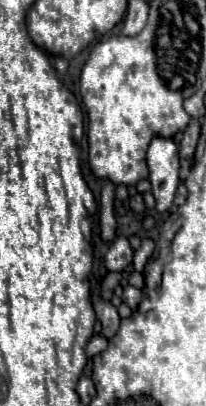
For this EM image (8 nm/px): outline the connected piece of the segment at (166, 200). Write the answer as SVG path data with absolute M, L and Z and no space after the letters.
M156 135L150 143L148 155L152 195L156 199L156 211L166 211L172 205L176 187L178 187L178 147L172 137Z

